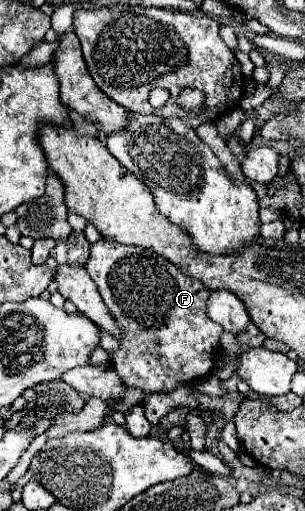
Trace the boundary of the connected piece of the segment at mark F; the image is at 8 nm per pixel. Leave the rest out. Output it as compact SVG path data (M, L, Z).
M106 237L90 247L90 257L84 267L98 285L98 291L120 329L120 347L110 351L110 365L122 377L126 387L138 387L144 393L170 393L182 383L194 383L212 373L224 329L206 313L206 301L212 293L208 287L182 273L176 265L154 251L122 245Z

